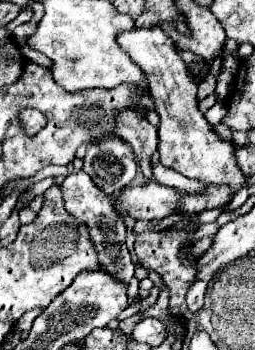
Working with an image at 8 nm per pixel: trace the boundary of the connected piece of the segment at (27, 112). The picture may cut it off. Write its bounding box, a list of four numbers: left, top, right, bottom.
[20,109,46,133]

